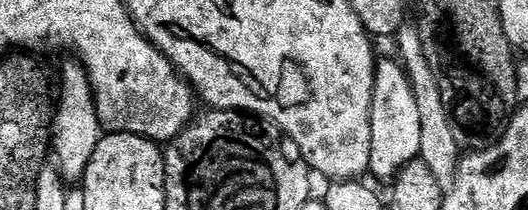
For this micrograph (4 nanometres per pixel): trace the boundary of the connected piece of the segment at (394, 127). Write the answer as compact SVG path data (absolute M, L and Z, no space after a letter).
M381 58L375 64L372 109L372 142L369 154L371 176L391 180L399 169L419 158L420 111L411 91L405 68L393 58Z

